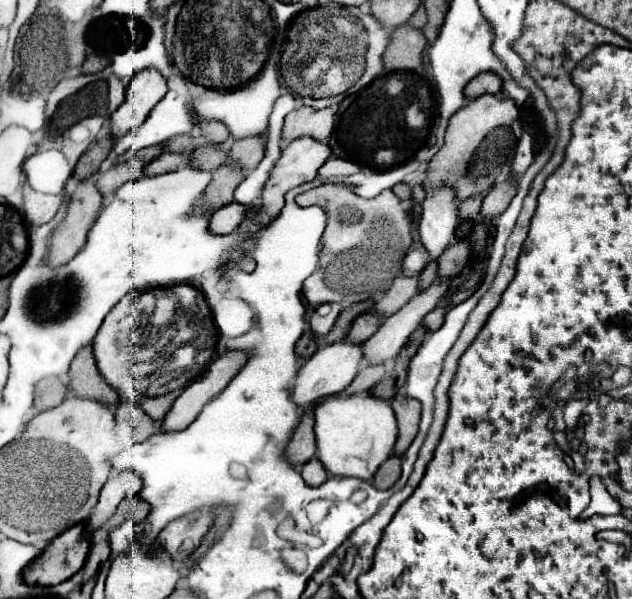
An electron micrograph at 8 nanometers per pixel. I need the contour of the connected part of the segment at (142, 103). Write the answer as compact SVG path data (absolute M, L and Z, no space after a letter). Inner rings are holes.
M143 70L139 72L129 88L125 102L117 108L117 112L109 118L109 136L113 140L123 138L127 132L141 126L151 112L151 108L165 96L167 84L165 78L155 70Z

